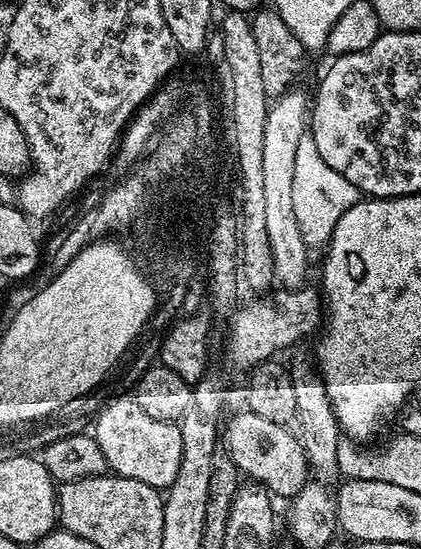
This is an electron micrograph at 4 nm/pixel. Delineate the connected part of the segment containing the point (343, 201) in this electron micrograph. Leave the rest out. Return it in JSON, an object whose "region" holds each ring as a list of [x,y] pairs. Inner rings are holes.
{"region":[[[309,132],[302,134],[296,146],[292,180],[292,206],[301,235],[309,247],[329,243],[340,216],[359,201],[360,192],[320,157]]]}

